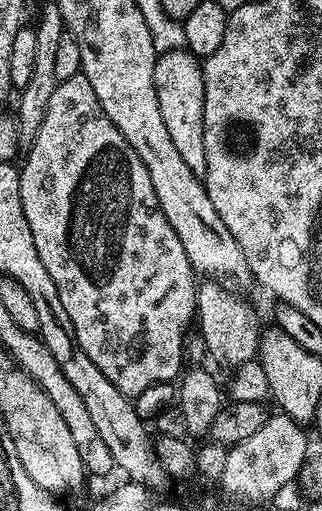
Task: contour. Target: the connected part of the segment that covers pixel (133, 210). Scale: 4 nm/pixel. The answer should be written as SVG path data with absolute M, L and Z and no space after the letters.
M83 73L57 82L54 94L50 97L50 106L46 109L46 121L42 121L42 129L38 129L27 151L24 167L19 168L22 209L26 213L26 221L34 237L34 249L38 249L38 257L42 257L46 273L50 273L54 285L58 288L58 297L62 300L62 306L66 308L66 317L70 317L70 325L74 325L76 344L126 396L138 396L142 389L150 389L150 385L155 383L172 383L182 371L180 358L184 355L184 334L187 333L188 326L193 326L196 318L198 276L192 269L190 257L186 257L186 249L182 249L182 241L178 241L178 233L170 229L170 221L166 221L158 205L158 197L154 193L154 185L150 183L150 173L146 165L142 165L138 153L134 153L126 137L118 133L115 125L104 114L98 113L96 94L94 89L90 89L90 81L86 81Z

